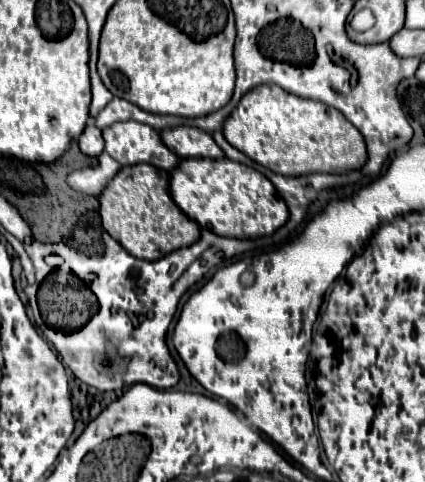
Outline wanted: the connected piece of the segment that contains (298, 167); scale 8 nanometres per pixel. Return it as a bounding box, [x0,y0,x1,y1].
[223,83,367,177]

